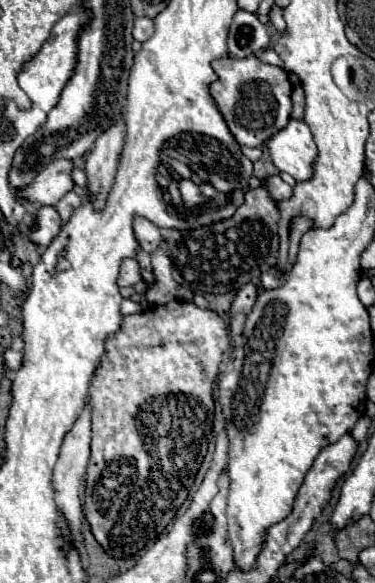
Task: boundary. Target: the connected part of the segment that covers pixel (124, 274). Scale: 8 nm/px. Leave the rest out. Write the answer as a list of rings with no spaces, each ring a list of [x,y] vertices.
[[[125,260],[119,272],[119,286],[135,286],[141,280],[141,266],[137,260]]]

